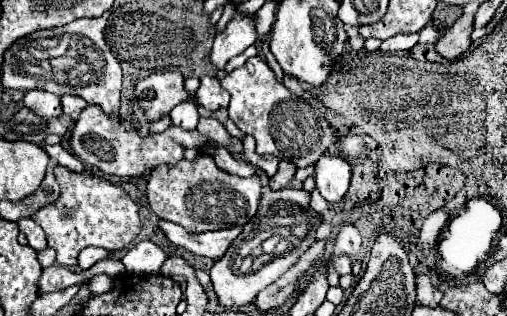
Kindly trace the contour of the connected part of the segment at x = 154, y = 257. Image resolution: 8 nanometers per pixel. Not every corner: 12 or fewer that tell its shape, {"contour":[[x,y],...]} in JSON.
{"contour":[[139,242],[121,262],[131,273],[159,274],[167,254]]}

